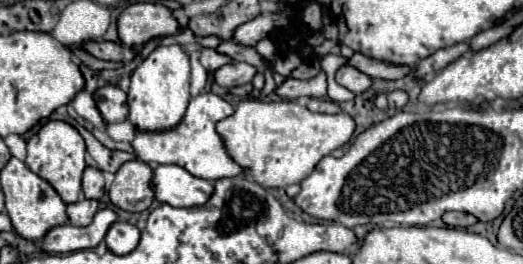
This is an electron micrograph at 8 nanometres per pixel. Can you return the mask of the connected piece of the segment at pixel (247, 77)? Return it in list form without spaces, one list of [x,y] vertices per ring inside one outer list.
[[[236,63],[236,65],[224,65],[214,73],[214,81],[222,87],[236,87],[236,85],[244,85],[250,83],[254,79],[254,75],[258,73],[256,67],[248,65],[248,63]]]

